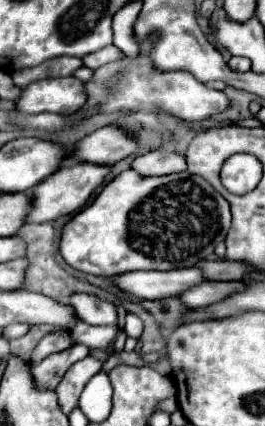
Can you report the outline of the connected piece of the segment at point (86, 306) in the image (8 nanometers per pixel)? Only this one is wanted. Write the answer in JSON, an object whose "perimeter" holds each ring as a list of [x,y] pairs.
{"perimeter":[[[73,294],[69,302],[71,306],[75,306],[79,318],[83,318],[83,322],[87,324],[97,324],[97,326],[117,324],[117,312],[111,302],[105,302],[89,294]]]}

